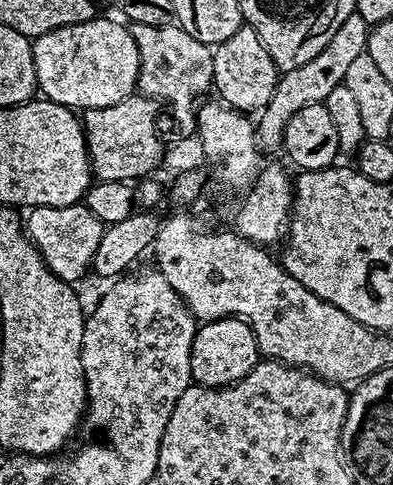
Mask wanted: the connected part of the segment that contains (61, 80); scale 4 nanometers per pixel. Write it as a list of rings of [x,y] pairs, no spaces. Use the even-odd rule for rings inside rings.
[[[97,18],[74,26],[62,26],[32,40],[36,87],[43,99],[83,110],[114,106],[114,102],[122,102],[137,91],[138,46],[131,27],[117,20]]]

